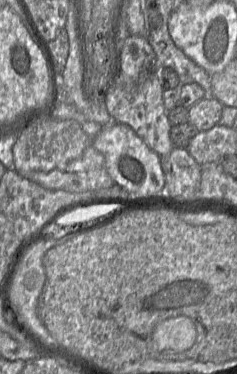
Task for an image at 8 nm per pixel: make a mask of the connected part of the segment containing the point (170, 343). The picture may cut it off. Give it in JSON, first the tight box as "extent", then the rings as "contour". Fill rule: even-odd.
{"extent":[151,316,196,353],"contour":[[[186,316],[163,320],[151,333],[151,339],[156,349],[170,353],[180,353],[190,349],[195,343],[196,337],[195,324]]]}

